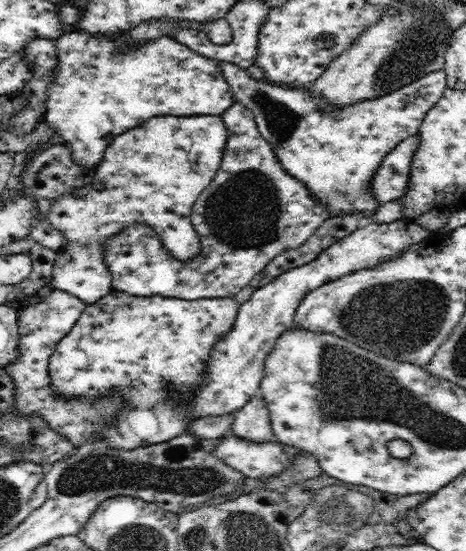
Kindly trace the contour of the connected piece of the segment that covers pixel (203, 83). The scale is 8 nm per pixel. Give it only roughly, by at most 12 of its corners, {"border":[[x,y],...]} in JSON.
{"border":[[67,29],[45,119],[95,168],[156,116],[221,116],[218,61]]}

